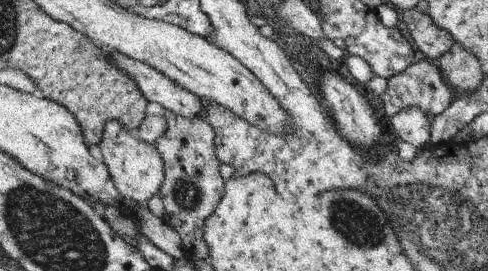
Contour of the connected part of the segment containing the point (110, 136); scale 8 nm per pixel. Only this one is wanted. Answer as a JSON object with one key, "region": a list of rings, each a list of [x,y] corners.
{"region":[[[109,120],[105,124],[99,147],[104,164],[119,193],[145,207],[147,201],[159,193],[163,183],[164,161],[159,150],[154,144],[139,139],[135,131],[123,127],[117,120]]]}

